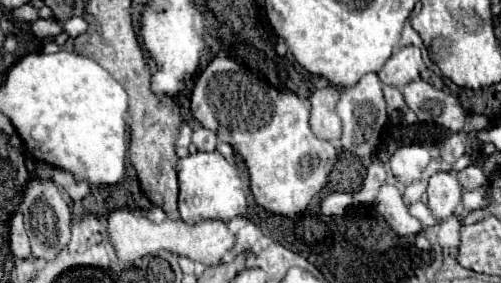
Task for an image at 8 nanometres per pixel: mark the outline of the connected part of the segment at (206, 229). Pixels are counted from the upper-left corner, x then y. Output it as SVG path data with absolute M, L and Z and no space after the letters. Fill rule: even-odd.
M117 209L109 213L107 217L107 233L109 241L119 257L119 261L131 263L139 257L153 255L157 251L171 251L183 257L189 257L193 261L199 261L203 265L217 265L221 257L233 247L235 237L227 231L227 225L223 221L199 221L195 225L189 225L181 219L165 219L161 223L153 223L143 215L135 215L129 209Z

